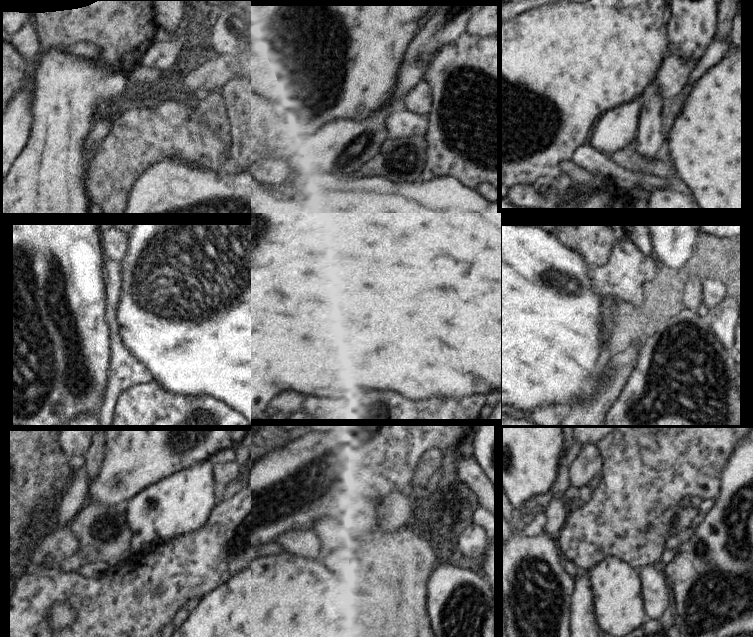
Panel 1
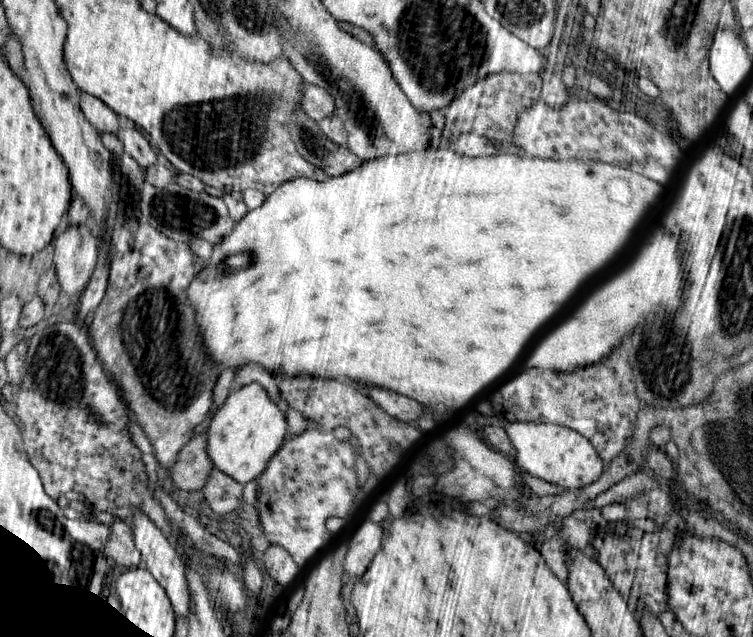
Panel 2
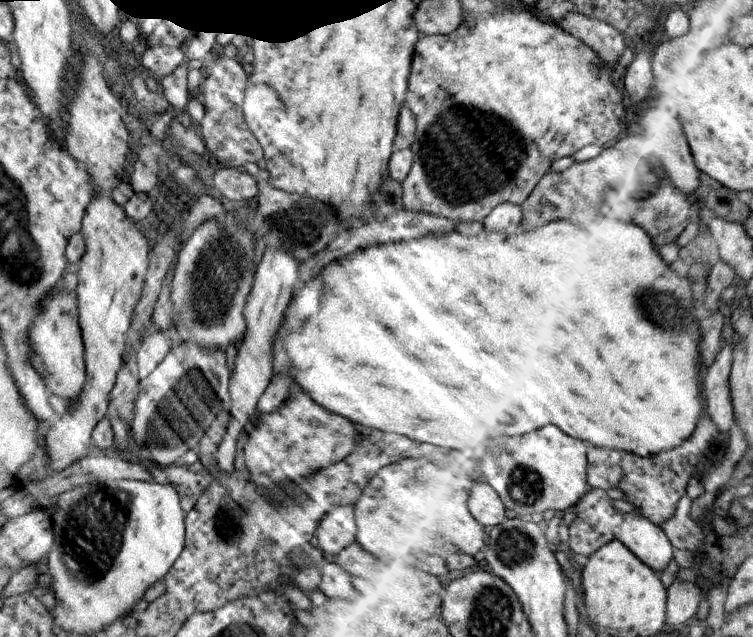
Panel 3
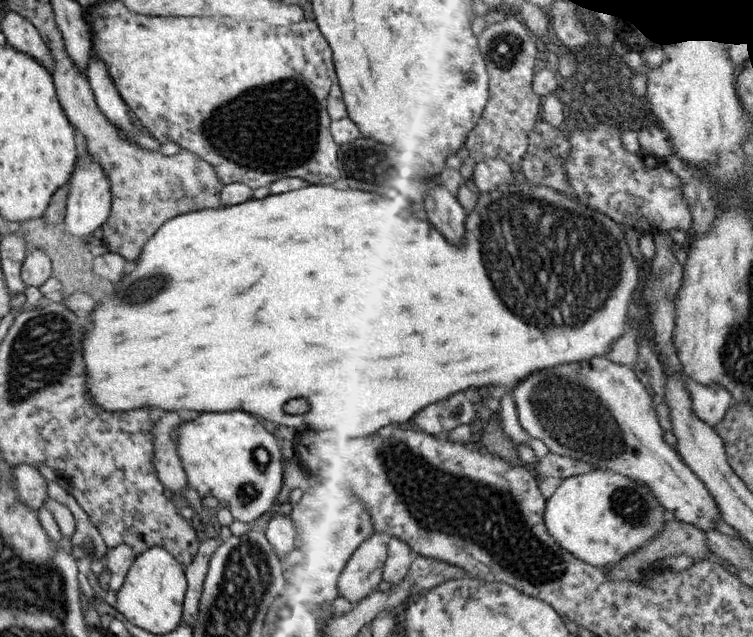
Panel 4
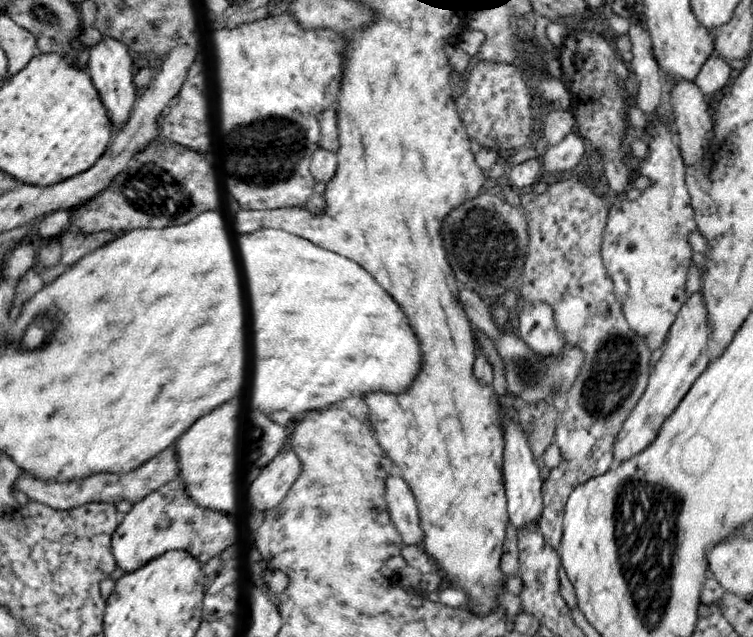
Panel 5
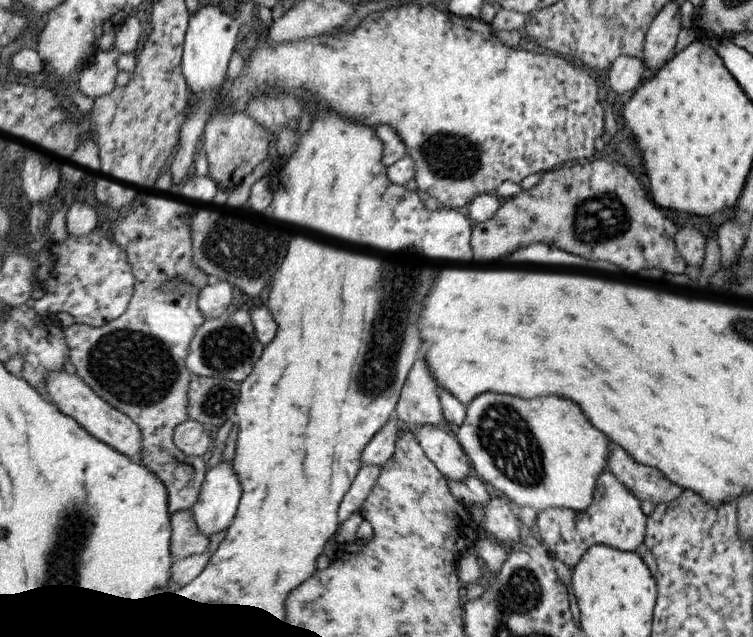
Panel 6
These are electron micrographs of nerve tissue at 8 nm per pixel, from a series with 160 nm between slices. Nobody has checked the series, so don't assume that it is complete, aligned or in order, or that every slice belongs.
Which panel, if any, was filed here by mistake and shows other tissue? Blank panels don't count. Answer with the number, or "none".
none

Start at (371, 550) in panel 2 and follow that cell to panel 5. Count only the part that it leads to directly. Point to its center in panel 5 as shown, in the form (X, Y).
(399, 506)

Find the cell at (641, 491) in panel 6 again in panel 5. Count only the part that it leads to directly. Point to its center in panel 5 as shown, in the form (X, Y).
(133, 486)

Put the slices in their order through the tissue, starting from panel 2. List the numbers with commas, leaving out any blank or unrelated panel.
2, 1, 4, 3, 5, 6

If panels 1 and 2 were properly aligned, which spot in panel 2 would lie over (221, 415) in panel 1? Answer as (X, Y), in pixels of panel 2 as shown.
(527, 383)

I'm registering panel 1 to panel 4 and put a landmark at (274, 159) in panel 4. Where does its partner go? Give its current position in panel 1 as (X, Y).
(478, 164)

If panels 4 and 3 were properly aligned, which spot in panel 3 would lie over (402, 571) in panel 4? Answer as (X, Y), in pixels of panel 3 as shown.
(334, 553)

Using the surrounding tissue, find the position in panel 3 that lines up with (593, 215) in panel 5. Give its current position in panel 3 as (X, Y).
(164, 226)

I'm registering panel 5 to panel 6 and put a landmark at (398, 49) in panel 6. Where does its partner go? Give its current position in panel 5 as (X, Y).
(341, 47)

